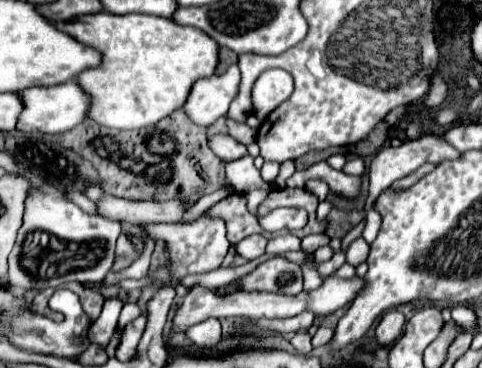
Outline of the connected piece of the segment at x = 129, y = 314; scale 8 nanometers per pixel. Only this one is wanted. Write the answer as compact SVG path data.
M136 303L124 304L119 316L118 326L116 331L116 334L118 335L119 339L121 339L123 328L127 325L127 323L130 323L130 321L135 320L141 314L142 311L140 310L140 308Z

